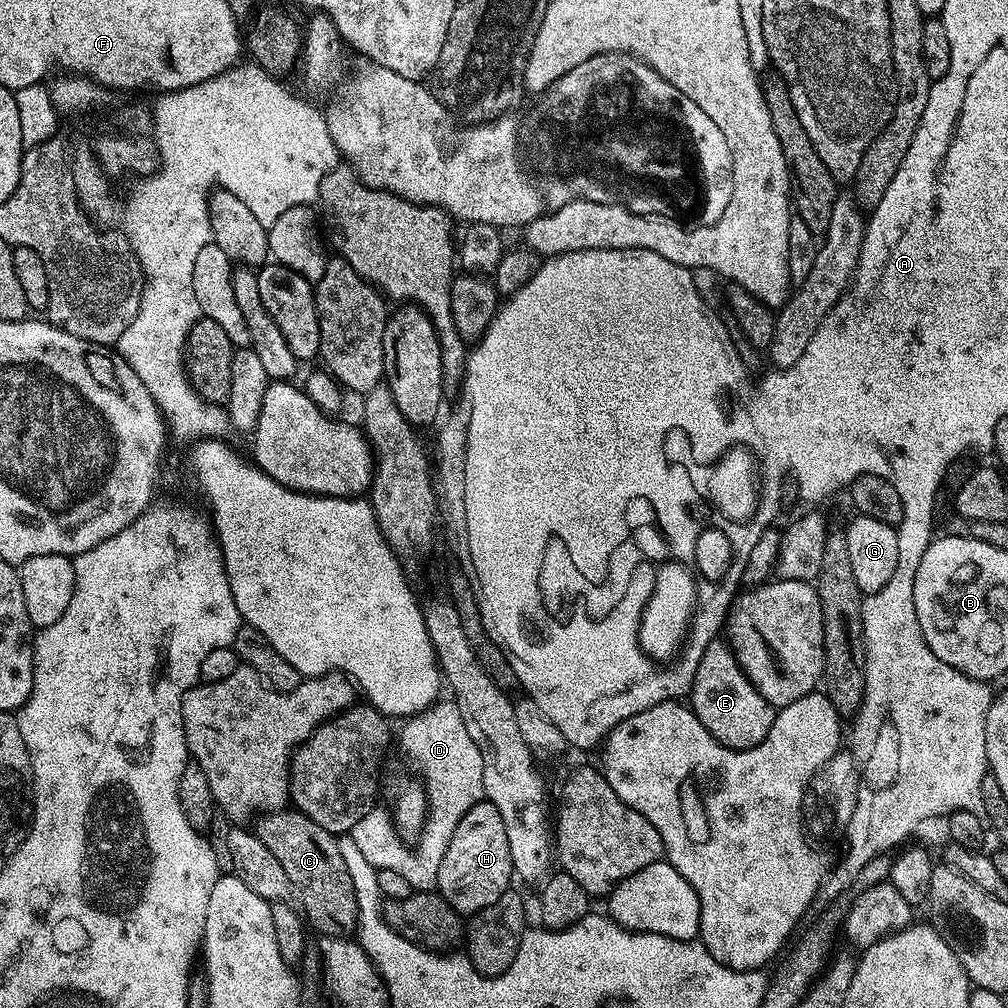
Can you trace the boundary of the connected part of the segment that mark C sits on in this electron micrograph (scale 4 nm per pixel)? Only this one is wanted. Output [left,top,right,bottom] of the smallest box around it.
[255,810,360,937]

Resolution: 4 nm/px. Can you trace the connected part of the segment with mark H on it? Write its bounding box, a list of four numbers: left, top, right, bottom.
[436,798,514,914]

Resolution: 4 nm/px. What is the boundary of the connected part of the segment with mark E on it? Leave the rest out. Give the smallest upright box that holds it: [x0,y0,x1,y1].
[690,639,777,748]

